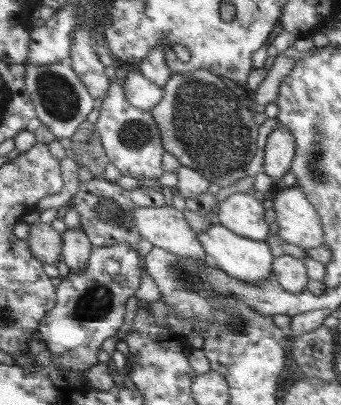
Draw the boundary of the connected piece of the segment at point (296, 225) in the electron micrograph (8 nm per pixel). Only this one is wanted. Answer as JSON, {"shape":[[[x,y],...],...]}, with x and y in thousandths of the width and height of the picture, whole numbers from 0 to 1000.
{"shape":[[[836,464],[809,474],[795,494],[809,526],[809,583],[891,617],[947,607],[953,578],[941,538],[906,501],[889,469]]]}

